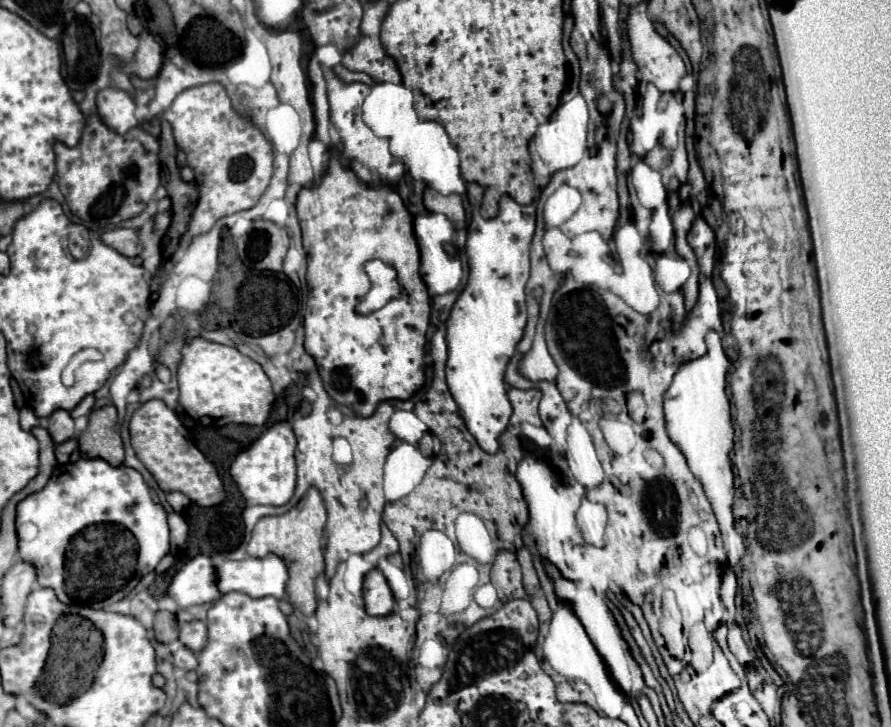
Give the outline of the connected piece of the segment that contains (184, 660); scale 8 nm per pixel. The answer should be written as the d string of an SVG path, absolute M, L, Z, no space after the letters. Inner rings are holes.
M180 645L180 647L174 651L174 665L176 665L176 667L182 667L182 669L186 669L186 671L192 671L192 669L198 667L198 659L196 659L196 655L194 655L188 647Z

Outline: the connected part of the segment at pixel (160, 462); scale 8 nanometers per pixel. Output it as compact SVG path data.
M148 401L132 415L130 435L140 461L164 491L180 491L200 507L214 507L224 501L224 485L216 467L196 447L188 445L178 415L162 401Z

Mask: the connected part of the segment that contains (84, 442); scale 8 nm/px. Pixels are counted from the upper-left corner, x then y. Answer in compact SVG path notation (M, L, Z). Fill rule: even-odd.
M106 405L94 409L90 413L90 421L86 431L78 437L80 453L92 459L104 459L114 467L122 465L124 461L124 447L122 439L116 431L116 407Z

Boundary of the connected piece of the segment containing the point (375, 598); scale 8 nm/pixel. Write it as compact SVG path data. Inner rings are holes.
M372 569L364 579L364 601L368 615L388 615L394 607L394 595L382 571Z

